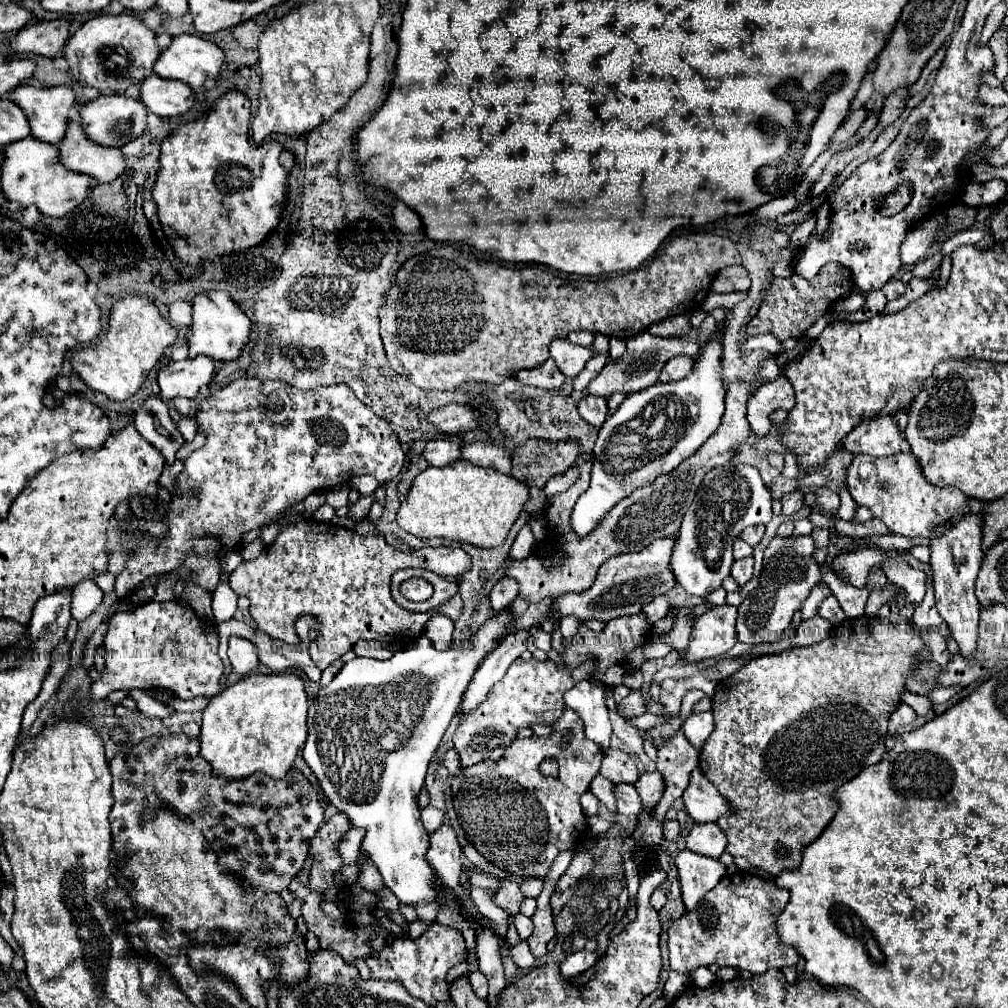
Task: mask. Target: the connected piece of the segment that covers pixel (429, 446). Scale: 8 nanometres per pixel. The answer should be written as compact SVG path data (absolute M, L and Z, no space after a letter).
M438 437L438 439L432 439L432 441L426 443L426 447L422 451L422 457L432 467L446 467L452 461L460 459L460 445L454 445L448 439Z

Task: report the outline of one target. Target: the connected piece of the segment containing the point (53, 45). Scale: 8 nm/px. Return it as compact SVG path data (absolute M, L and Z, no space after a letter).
M54 19L54 21L36 21L22 27L10 39L12 53L36 53L44 57L58 57L64 49L66 39L70 37L70 21Z

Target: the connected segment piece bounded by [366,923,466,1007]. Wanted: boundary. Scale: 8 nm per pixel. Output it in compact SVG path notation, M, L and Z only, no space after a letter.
M434 923L418 939L394 939L374 959L366 959L366 961L372 971L370 975L372 979L400 981L412 997L424 1001L430 1007L436 1007L436 1003L440 1001L444 1003L450 1001L452 983L446 981L446 975L454 965L462 963L464 959L466 959L464 937L448 925Z

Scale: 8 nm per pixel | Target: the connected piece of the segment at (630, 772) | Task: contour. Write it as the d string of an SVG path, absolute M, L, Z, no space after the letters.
M608 749L608 751L604 751L600 775L604 775L606 779L610 779L614 783L636 783L640 771L636 769L636 765L628 757L628 753Z

